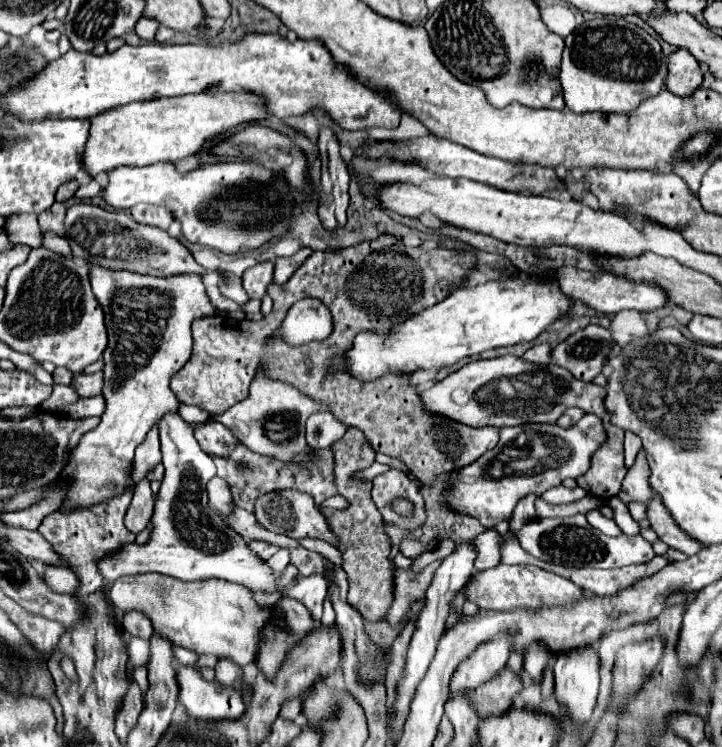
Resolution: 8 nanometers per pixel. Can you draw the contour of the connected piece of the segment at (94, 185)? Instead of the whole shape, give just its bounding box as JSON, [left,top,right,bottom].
[75,181,103,199]

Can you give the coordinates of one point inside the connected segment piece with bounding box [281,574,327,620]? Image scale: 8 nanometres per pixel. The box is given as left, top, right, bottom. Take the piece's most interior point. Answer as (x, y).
(311, 591)

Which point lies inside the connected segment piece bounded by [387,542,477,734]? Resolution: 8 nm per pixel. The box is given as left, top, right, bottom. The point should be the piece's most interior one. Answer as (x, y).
(455, 570)

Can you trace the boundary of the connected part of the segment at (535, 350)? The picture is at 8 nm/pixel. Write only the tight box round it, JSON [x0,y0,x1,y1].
[521,344,551,366]

